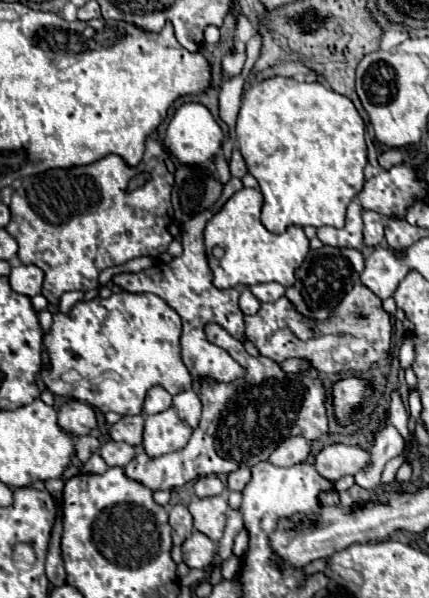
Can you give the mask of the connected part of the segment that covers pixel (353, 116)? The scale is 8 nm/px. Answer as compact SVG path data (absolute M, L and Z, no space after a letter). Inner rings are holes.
M269 77L251 85L237 117L237 143L249 173L257 179L265 197L261 209L263 225L273 233L283 233L289 225L343 227L349 201L363 189L363 167L367 163L365 123L353 101L327 89L323 83L299 83L291 77Z

